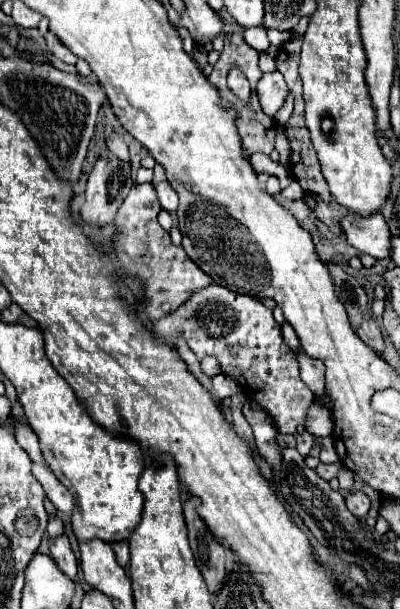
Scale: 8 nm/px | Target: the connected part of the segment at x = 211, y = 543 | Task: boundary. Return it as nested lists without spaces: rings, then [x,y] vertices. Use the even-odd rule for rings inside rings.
[[[188,492],[188,496],[184,496],[184,518],[188,526],[190,548],[208,584],[208,590],[216,592],[226,576],[226,556],[230,556],[230,548],[218,542],[218,538],[212,538],[208,526],[198,516],[198,506],[200,500],[192,498],[192,494]]]

